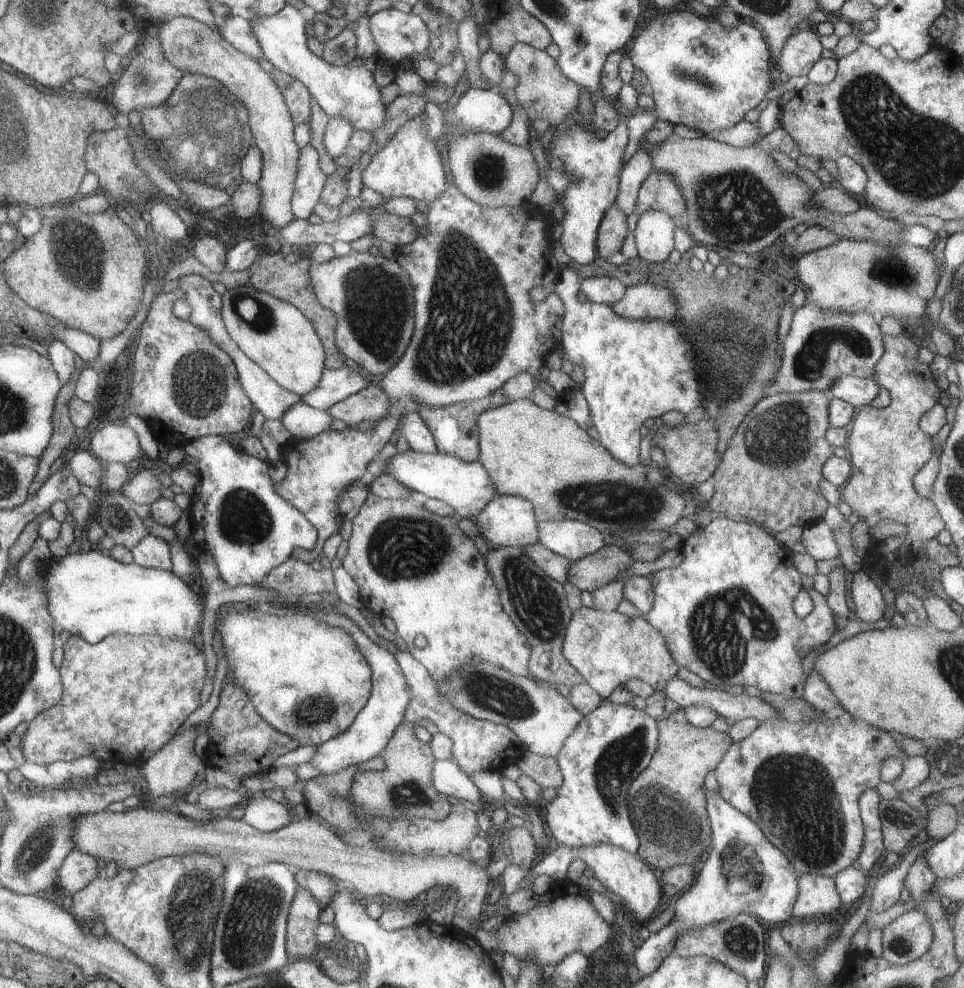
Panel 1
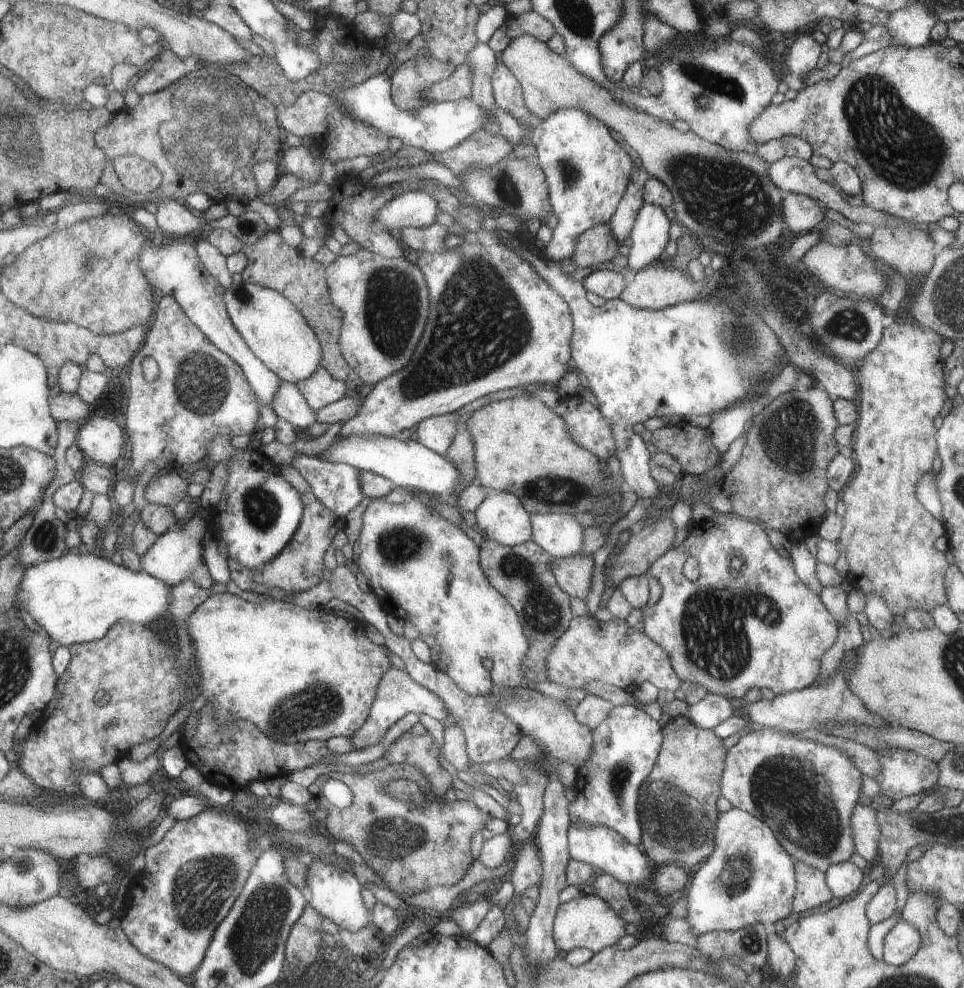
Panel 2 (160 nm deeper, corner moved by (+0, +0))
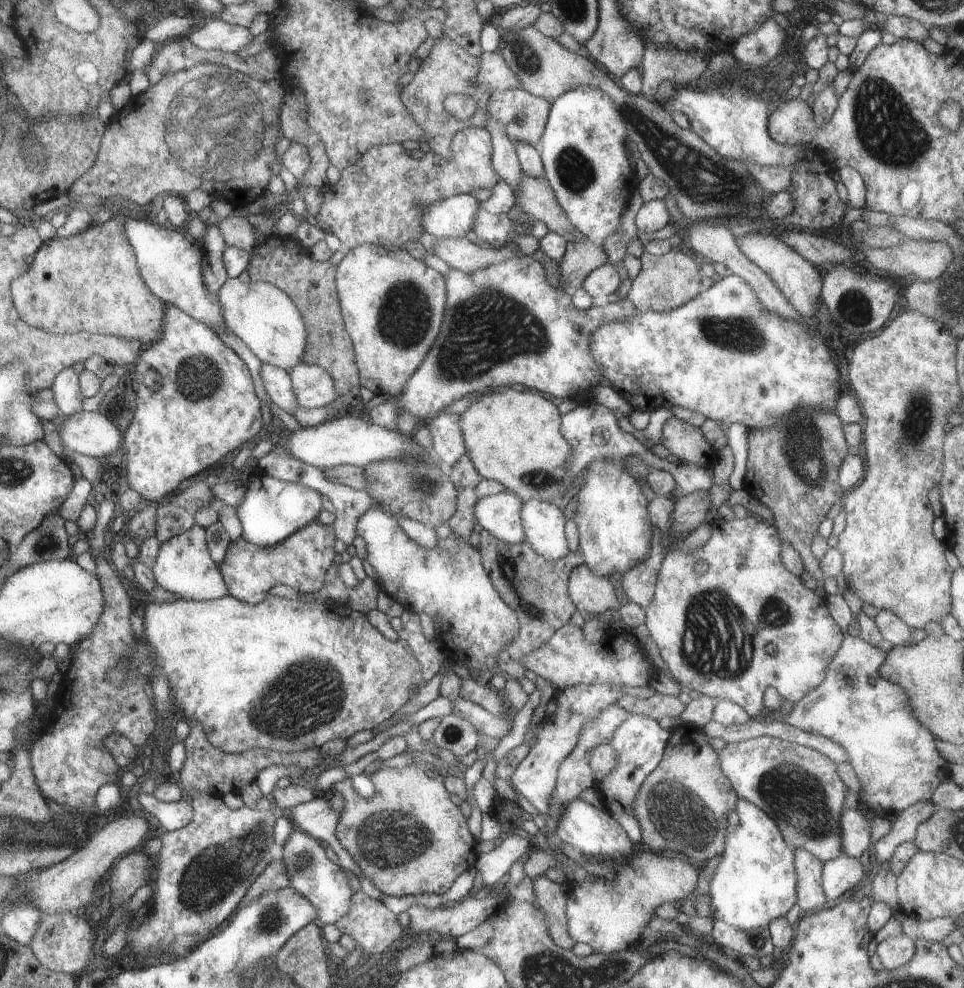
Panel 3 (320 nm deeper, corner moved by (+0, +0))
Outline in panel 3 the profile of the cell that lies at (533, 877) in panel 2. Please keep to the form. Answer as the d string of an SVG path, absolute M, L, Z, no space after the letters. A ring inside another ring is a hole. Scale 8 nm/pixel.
M546 875L530 881L534 888L534 898L543 914L546 914L550 939L559 948L571 950L577 943L568 934L565 914L570 884L567 882L556 884Z

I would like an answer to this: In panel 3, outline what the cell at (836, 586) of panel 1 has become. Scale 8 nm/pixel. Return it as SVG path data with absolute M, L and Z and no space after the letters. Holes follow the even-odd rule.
M766 735L747 739L743 742L728 743L726 747L718 751L718 756L720 756L722 773L728 778L732 788L734 788L734 792L736 792L736 796L738 796L738 798L744 798L744 800L748 800L748 802L752 802L754 806L758 806L758 809L764 810L768 816L774 819L780 827L784 840L789 845L795 849L804 848L804 850L808 850L814 858L818 858L823 864L844 854L844 852L842 852L842 828L840 828L840 816L842 816L847 809L846 797L850 793L848 786L842 782L842 778L840 778L840 774L838 774L838 766L828 758L828 756L825 756L816 750L811 750L810 748Z

